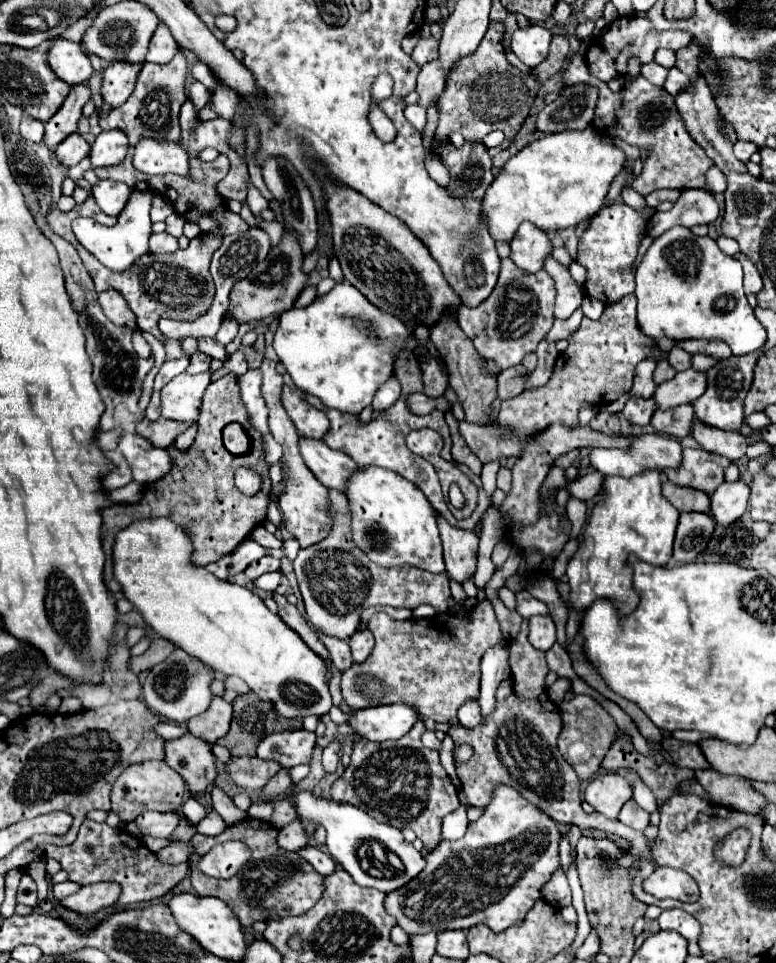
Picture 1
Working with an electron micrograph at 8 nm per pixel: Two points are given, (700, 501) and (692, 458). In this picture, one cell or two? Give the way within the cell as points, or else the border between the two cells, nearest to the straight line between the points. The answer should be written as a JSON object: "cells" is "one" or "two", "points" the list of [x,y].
{"cells":"two","points":[[661,474],[664,474],[668,481],[671,481],[673,484],[699,489],[710,496]]}

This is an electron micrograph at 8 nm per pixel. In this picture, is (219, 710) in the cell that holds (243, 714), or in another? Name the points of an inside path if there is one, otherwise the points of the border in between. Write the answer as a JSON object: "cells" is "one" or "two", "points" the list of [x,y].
{"cells":"two","points":[[216,742],[217,740],[220,740],[222,737],[224,737],[224,735],[228,734],[233,715],[233,705],[231,703]]}

